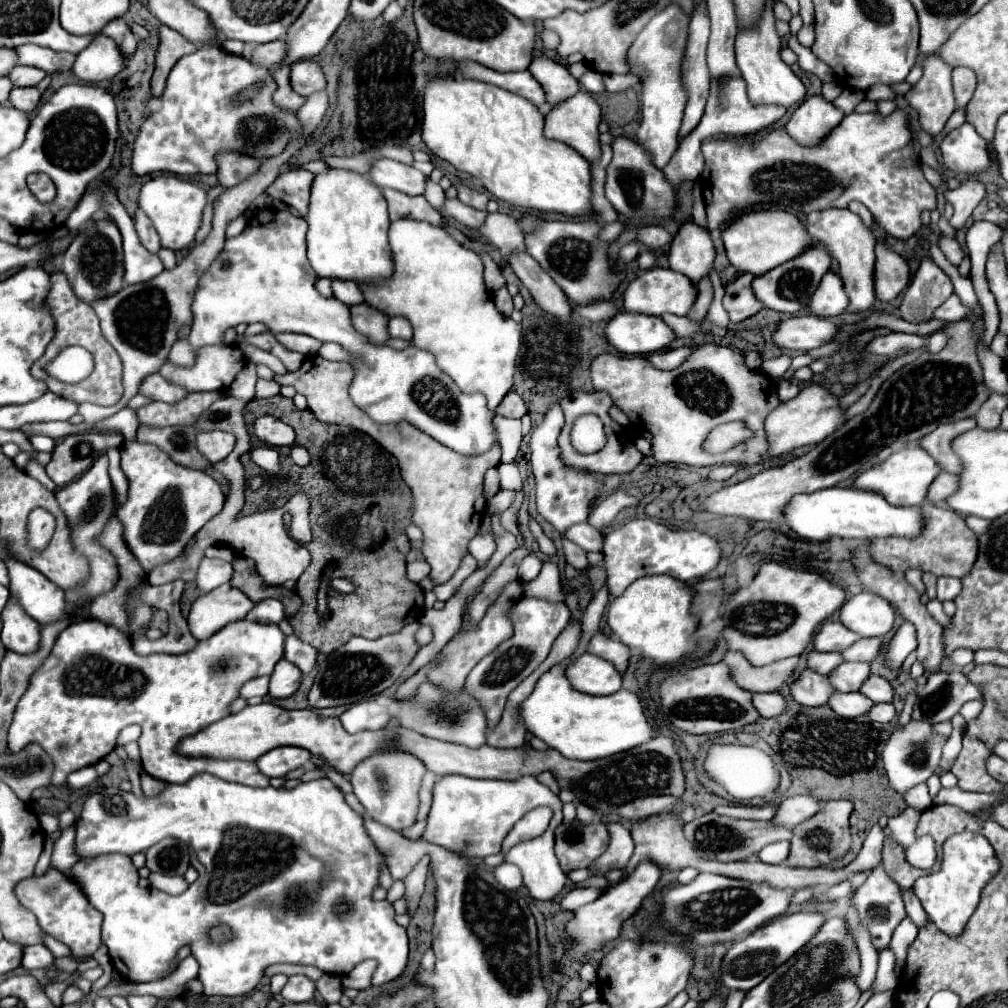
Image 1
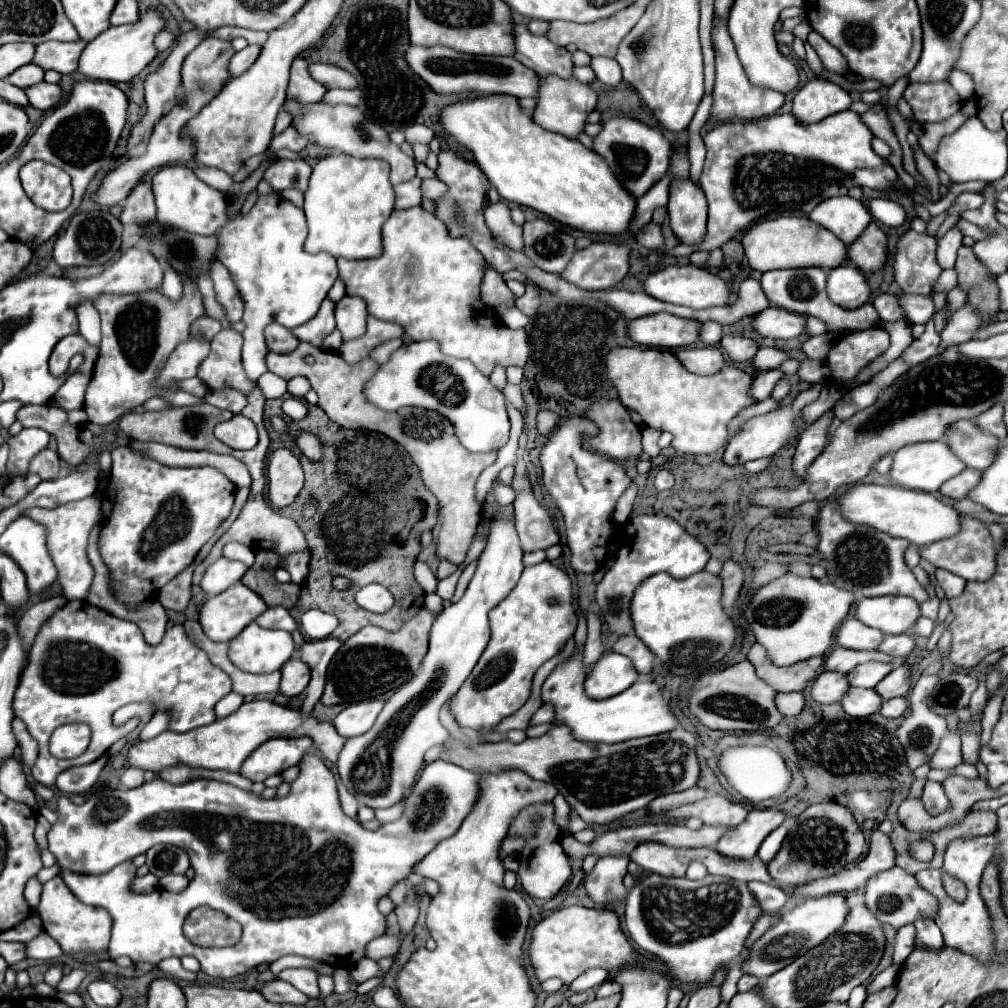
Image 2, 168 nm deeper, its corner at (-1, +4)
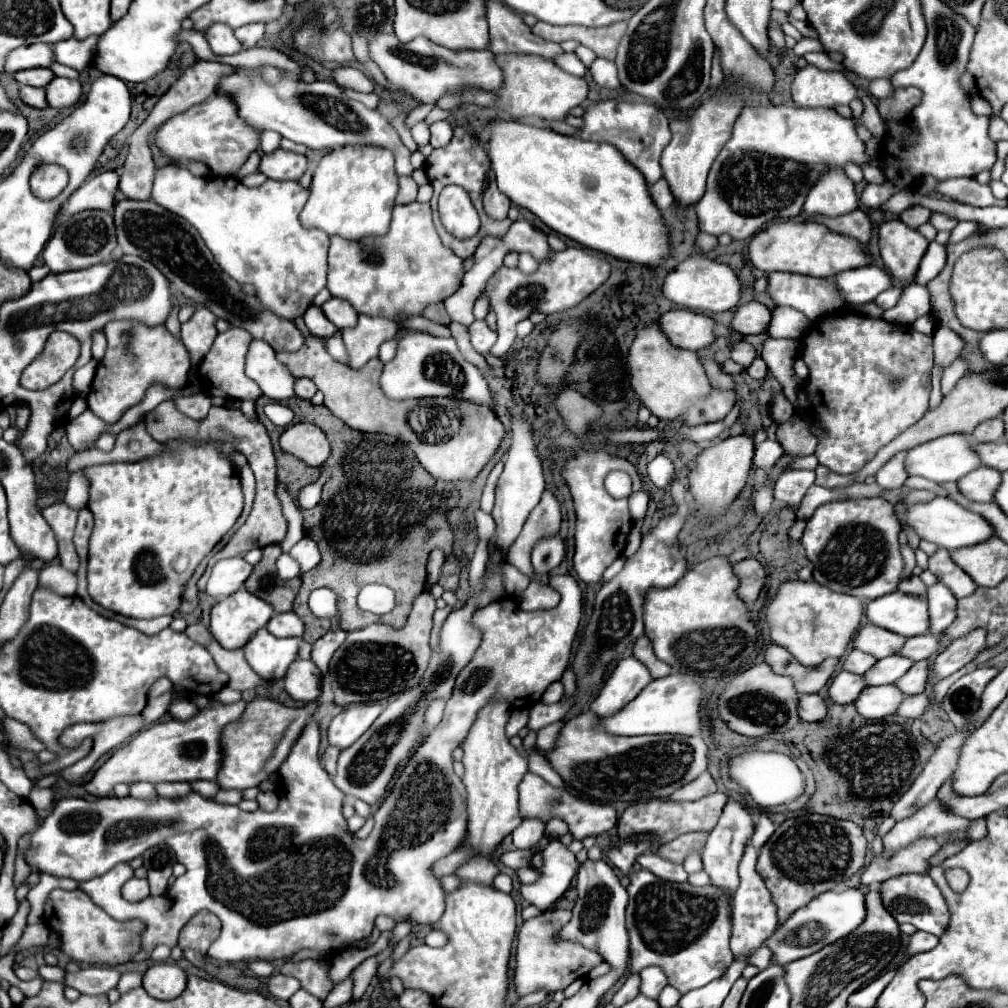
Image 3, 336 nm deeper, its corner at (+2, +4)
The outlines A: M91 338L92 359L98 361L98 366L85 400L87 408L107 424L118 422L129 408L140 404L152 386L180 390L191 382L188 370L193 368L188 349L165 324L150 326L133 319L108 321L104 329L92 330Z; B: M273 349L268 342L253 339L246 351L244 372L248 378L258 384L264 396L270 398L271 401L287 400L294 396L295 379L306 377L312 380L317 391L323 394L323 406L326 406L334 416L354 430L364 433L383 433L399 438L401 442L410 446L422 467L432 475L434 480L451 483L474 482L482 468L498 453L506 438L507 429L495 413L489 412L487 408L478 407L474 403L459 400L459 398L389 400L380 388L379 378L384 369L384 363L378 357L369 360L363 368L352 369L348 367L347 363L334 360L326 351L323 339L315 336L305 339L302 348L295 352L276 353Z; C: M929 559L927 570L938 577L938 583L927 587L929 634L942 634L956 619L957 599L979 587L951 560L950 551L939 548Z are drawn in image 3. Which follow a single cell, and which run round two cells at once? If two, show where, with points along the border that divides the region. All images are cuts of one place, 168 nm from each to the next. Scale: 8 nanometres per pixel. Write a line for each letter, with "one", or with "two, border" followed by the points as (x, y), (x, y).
A: two, border (103, 329), (106, 344), (103, 355), (98, 361)
B: two, border (276, 353), (275, 357), (295, 378)
C: two, border (938, 581), (948, 589), (956, 599)

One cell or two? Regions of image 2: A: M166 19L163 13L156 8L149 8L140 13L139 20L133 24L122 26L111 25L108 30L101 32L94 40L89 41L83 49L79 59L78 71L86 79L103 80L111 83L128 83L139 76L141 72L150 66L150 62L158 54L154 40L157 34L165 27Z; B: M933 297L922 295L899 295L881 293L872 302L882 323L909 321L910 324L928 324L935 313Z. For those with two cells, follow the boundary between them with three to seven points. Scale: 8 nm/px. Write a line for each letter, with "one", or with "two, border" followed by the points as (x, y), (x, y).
A: one
B: two, border (895, 295), (897, 305), (908, 320)

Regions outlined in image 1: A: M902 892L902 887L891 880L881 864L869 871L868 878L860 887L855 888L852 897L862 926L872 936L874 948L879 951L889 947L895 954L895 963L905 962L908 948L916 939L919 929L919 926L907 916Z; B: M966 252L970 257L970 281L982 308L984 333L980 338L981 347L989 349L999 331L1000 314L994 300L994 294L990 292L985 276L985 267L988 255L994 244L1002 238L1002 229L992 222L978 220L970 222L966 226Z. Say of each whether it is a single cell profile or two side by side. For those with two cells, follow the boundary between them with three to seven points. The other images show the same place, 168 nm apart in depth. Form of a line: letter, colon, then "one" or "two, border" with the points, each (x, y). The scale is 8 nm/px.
A: two, border (906, 915), (893, 929), (888, 942), (889, 946)
B: one

